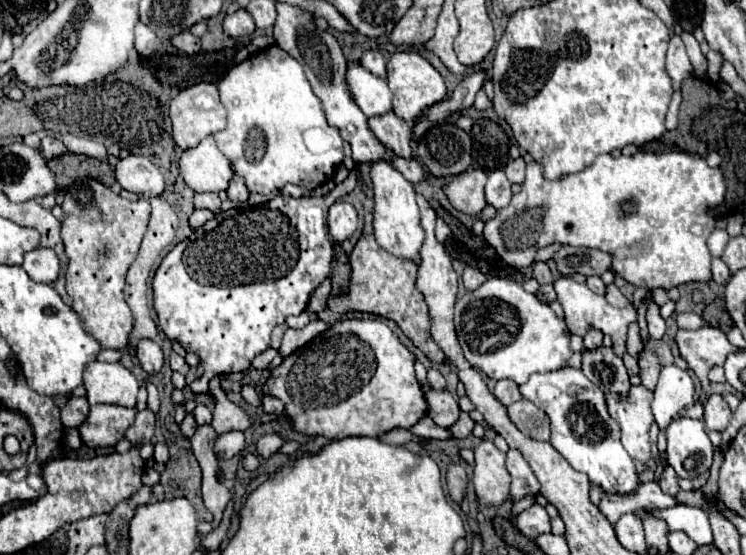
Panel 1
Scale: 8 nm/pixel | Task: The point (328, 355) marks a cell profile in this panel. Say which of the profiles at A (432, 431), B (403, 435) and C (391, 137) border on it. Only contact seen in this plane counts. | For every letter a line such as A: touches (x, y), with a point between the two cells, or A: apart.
A: touches (418, 421)
B: touches (394, 429)
C: apart

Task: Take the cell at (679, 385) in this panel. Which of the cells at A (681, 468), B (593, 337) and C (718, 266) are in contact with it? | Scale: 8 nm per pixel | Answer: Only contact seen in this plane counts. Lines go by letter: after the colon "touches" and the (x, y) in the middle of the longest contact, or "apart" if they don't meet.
A: touches (673, 419)
B: apart
C: apart

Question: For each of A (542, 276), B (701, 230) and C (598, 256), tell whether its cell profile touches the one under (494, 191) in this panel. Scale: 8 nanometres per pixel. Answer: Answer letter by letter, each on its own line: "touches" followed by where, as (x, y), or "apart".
A: apart
B: touches (507, 204)
C: apart

